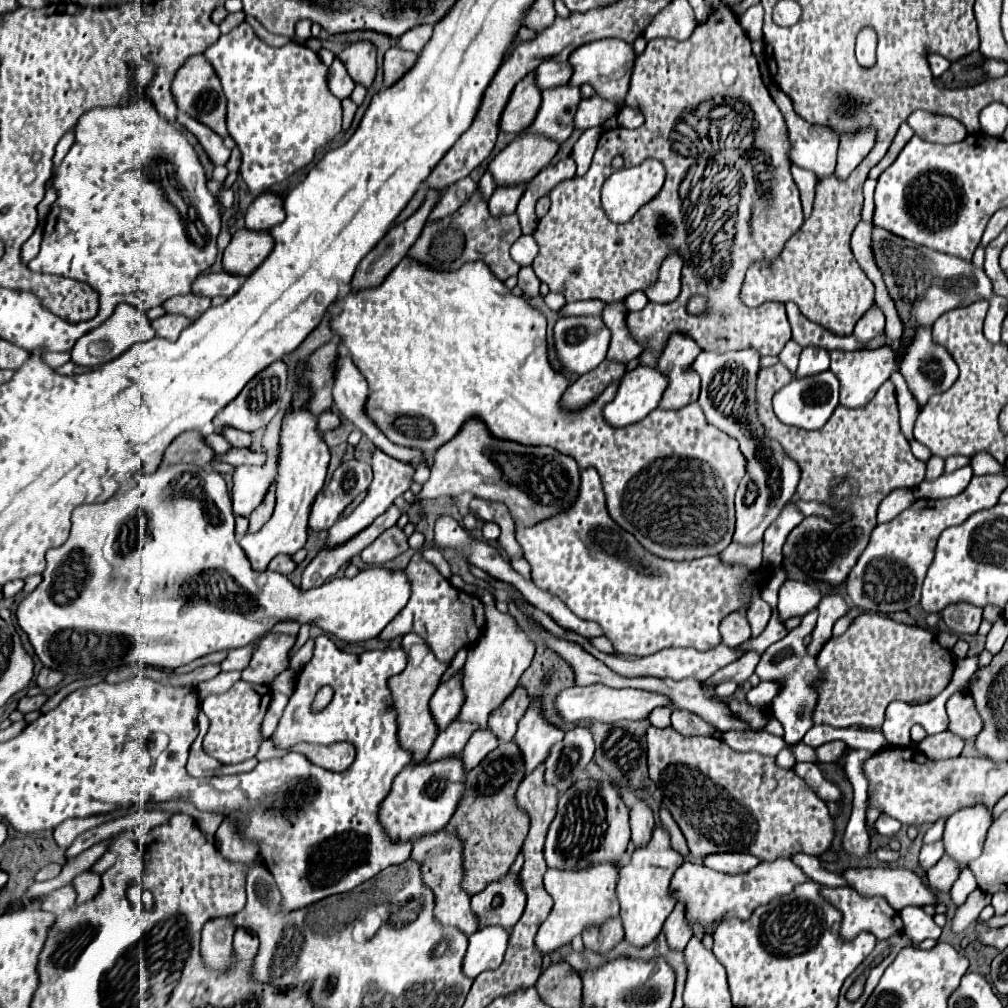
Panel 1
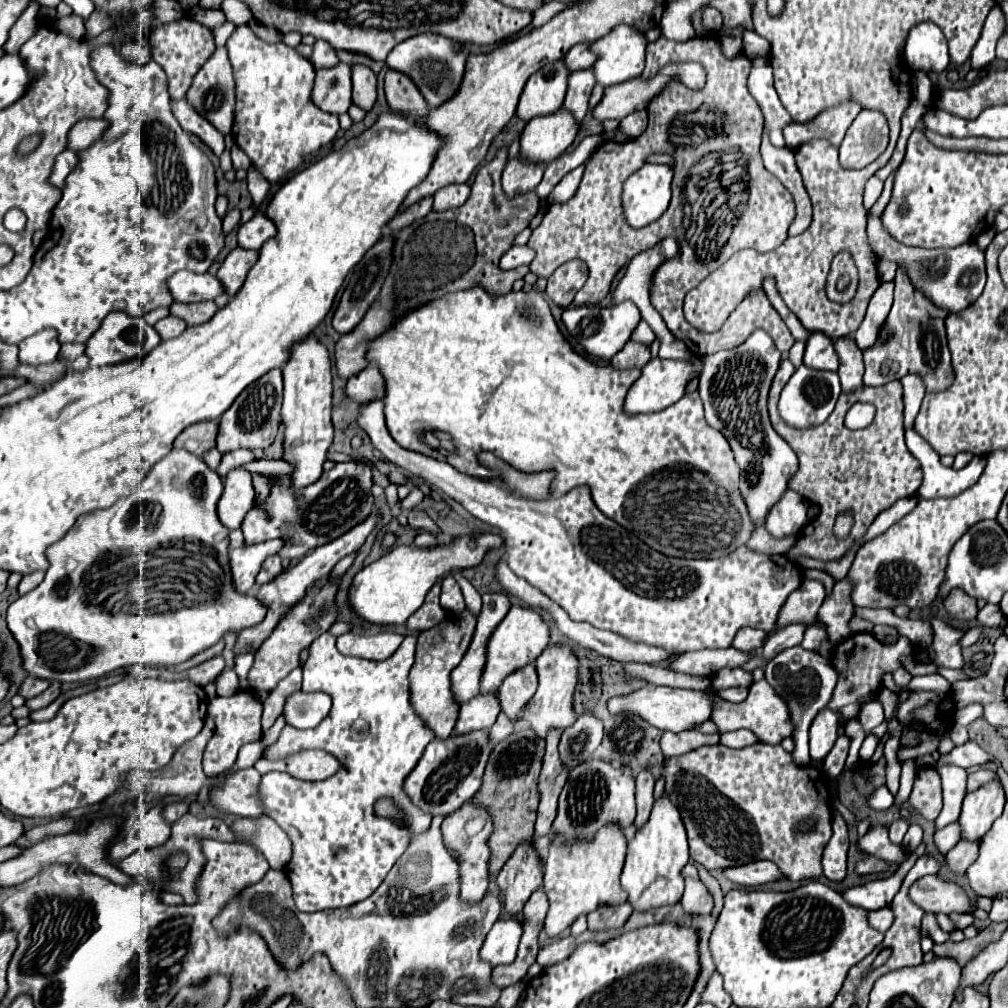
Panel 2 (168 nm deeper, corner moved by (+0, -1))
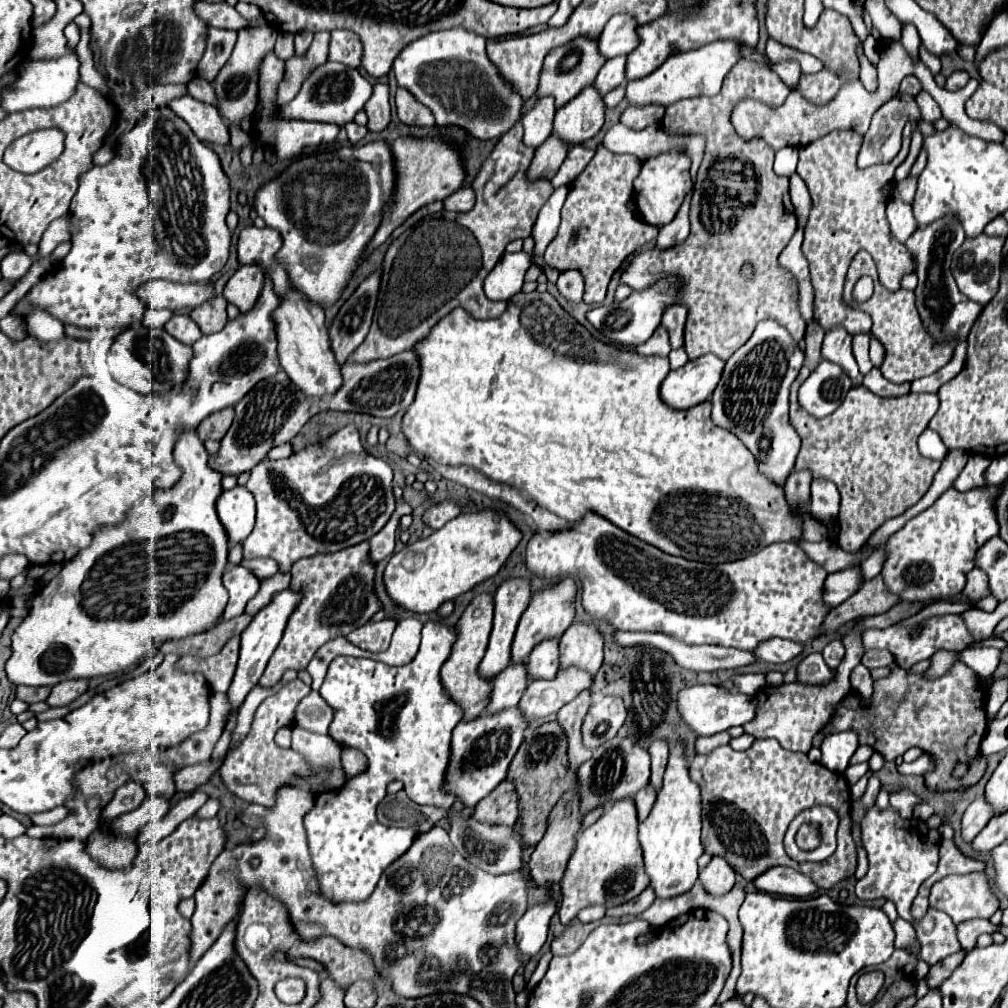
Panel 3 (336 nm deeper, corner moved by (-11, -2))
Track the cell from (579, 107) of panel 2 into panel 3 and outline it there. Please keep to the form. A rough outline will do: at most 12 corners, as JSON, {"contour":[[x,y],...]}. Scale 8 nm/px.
{"contour":[[625,57],[609,59],[593,87],[599,95],[625,81]]}

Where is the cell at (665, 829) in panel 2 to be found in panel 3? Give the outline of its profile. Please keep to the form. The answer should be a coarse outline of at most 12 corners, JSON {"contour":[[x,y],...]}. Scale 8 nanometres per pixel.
{"contour":[[681,743],[639,823],[649,887],[687,893],[703,855],[701,797]]}

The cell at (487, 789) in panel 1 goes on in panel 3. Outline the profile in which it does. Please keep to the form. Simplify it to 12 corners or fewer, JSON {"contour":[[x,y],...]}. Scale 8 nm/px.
{"contour":[[555,721],[529,727],[507,781],[533,847],[577,779]]}

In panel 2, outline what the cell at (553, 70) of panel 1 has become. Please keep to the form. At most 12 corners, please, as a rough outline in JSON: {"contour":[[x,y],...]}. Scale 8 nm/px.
{"contour":[[590,44],[574,46],[564,62],[570,70],[584,70],[594,64]]}

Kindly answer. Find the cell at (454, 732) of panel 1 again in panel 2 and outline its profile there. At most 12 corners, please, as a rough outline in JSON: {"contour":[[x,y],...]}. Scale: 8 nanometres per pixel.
{"contour":[[498,692],[460,706],[454,734],[490,728],[500,714]]}

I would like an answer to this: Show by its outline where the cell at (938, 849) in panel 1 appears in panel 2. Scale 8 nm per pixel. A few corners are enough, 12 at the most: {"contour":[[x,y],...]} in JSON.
{"contour":[[958,822],[936,830],[934,842],[942,854],[960,842]]}

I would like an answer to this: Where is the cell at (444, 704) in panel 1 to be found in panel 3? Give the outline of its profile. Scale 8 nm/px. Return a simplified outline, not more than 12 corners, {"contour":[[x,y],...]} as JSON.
{"contour":[[509,579],[495,593],[495,619],[479,675],[493,681],[507,665],[529,581]]}

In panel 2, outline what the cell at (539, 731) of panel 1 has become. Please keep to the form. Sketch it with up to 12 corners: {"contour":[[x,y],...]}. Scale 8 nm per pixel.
{"contour":[[550,644],[536,660],[540,686],[522,718],[546,738],[576,720],[578,656]]}

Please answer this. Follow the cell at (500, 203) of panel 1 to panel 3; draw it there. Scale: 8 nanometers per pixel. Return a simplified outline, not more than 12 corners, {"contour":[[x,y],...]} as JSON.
{"contour":[[555,135],[535,149],[531,179],[547,179],[559,171],[569,147]]}

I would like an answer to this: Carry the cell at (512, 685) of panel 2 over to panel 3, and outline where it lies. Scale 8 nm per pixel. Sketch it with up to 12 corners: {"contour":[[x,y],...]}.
{"contour":[[559,639],[539,643],[525,663],[529,681],[553,679]]}

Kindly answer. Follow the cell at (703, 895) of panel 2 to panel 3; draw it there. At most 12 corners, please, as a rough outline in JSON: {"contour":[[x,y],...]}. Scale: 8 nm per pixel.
{"contour":[[723,859],[699,871],[709,895],[725,895],[735,885],[735,873]]}

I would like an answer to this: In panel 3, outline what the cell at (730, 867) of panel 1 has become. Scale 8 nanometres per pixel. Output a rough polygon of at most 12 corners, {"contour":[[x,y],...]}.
{"contour":[[771,867],[755,887],[765,893],[807,897],[817,885],[789,867]]}

